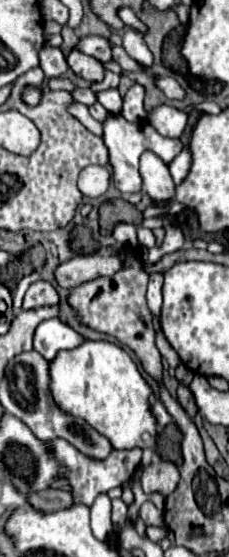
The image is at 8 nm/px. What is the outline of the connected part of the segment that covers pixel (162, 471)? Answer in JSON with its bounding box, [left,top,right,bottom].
[141,461,179,497]

